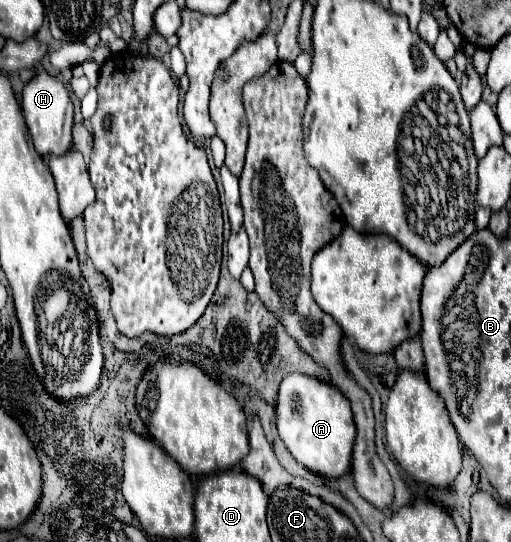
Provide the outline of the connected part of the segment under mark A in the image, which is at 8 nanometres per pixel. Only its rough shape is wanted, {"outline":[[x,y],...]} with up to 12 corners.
{"outline":[[279,384],[279,436],[325,478],[351,470],[355,422],[339,388]]}

